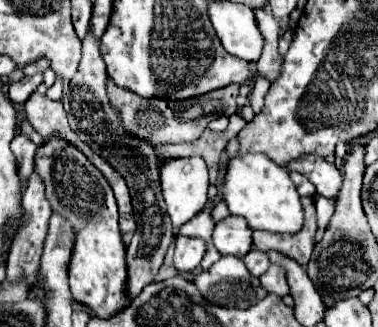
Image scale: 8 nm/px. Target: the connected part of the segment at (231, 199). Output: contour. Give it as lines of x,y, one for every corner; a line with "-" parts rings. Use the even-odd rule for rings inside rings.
244,155
234,157
228,163
224,183
222,183
222,199
228,203
230,213
242,215
252,229
262,229
270,233
298,233
304,223
304,211
300,203
300,195
290,181
290,175
284,167
278,167
268,157

